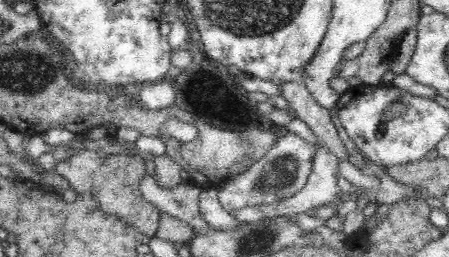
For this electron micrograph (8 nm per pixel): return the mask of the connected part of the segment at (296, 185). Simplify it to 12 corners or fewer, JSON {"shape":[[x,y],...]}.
{"shape":[[277,138],[249,169],[218,187],[234,215],[293,197],[308,182],[315,145]]}

